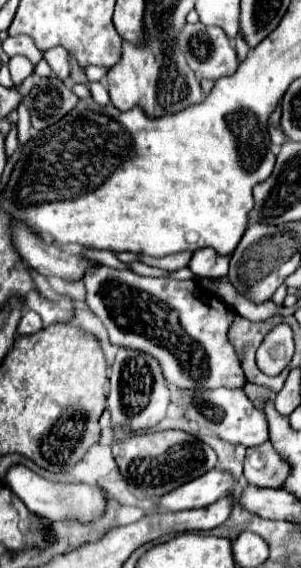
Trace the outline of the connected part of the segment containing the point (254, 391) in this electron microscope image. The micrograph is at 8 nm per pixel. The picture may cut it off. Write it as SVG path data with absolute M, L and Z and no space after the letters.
M245 383L243 391L255 403L255 407L259 407L259 409L263 409L263 403L267 403L267 399L271 399L271 389L259 387L255 383Z

